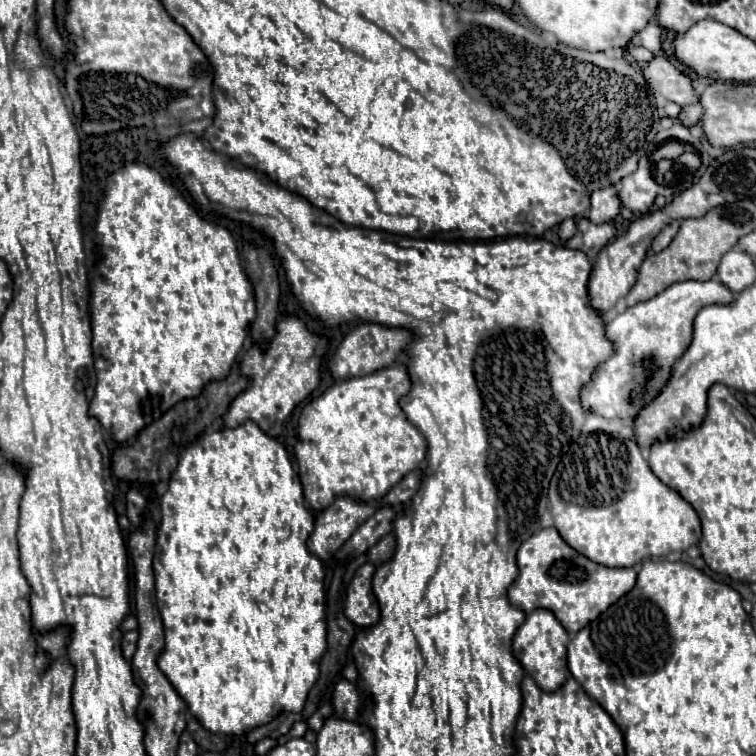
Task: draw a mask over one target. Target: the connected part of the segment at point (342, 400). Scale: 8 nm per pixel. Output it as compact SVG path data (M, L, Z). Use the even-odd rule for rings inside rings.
M396 362L394 366L386 366L382 370L376 370L376 372L368 374L368 376L362 376L362 378L346 378L346 380L340 380L340 382L332 384L320 398L308 402L302 408L300 422L298 422L298 438L300 440L296 444L296 460L298 460L298 468L300 468L300 482L302 482L302 488L304 488L304 496L306 496L308 504L314 510L324 510L326 506L330 506L332 498L334 496L340 496L340 494L352 496L352 498L356 498L360 502L376 502L382 496L386 496L408 472L416 470L426 460L426 438L422 438L422 432L416 426L410 426L410 420L406 418L406 414L398 406L400 398L406 396L408 392L410 392L410 374L406 374L406 364L404 362Z

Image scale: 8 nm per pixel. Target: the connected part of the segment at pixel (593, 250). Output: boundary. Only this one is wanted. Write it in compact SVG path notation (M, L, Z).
M580 218L578 232L566 242L566 246L582 250L588 254L590 260L594 260L602 250L602 246L606 246L614 238L614 234L616 234L616 228L612 222L594 224L588 218Z

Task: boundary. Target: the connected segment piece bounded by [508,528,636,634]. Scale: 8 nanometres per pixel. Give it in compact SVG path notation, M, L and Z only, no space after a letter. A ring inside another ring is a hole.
M546 528L532 534L518 548L518 578L508 588L512 606L530 614L538 608L550 610L568 634L576 634L596 620L610 604L628 594L636 582L634 568L600 566L570 548L556 528Z

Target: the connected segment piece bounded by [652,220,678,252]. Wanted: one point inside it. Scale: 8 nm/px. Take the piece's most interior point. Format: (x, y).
(665, 237)

